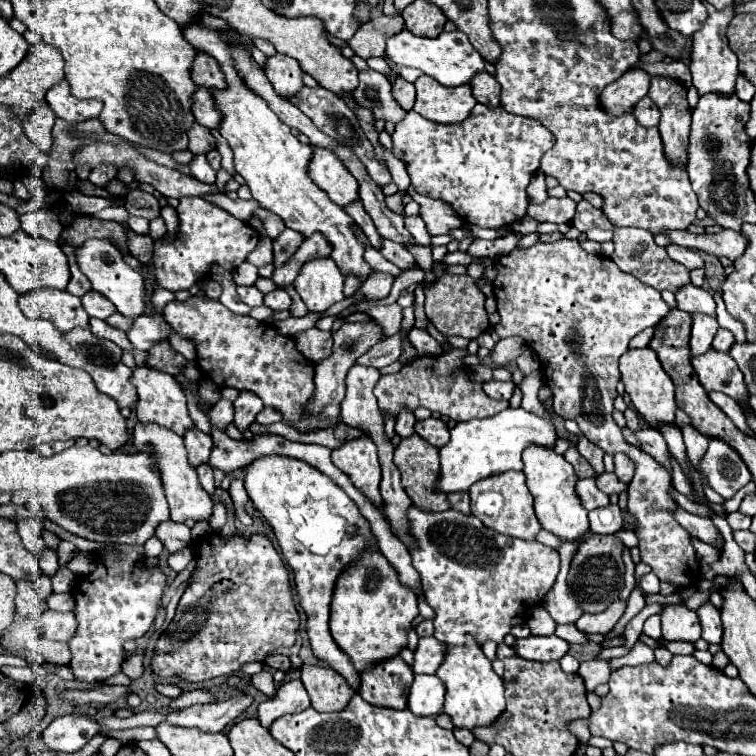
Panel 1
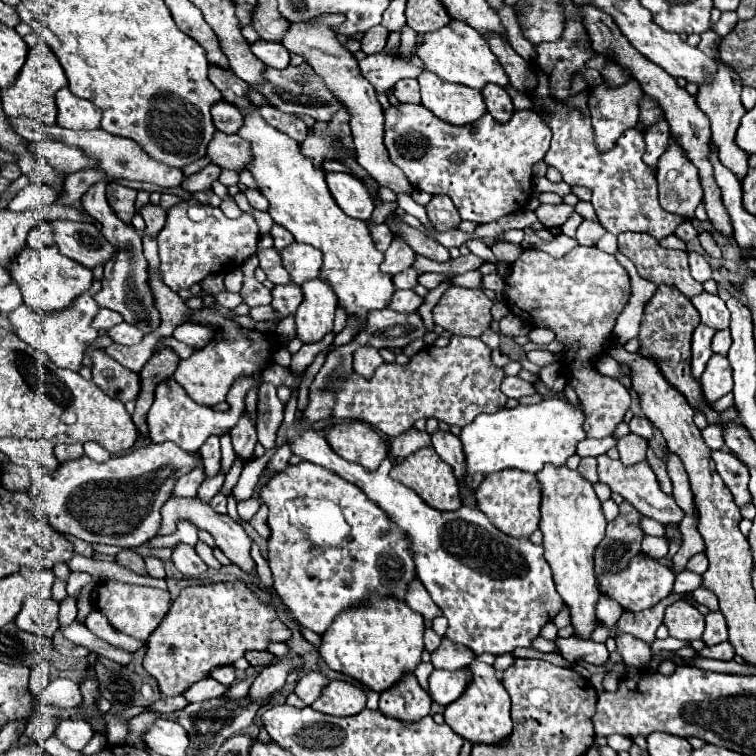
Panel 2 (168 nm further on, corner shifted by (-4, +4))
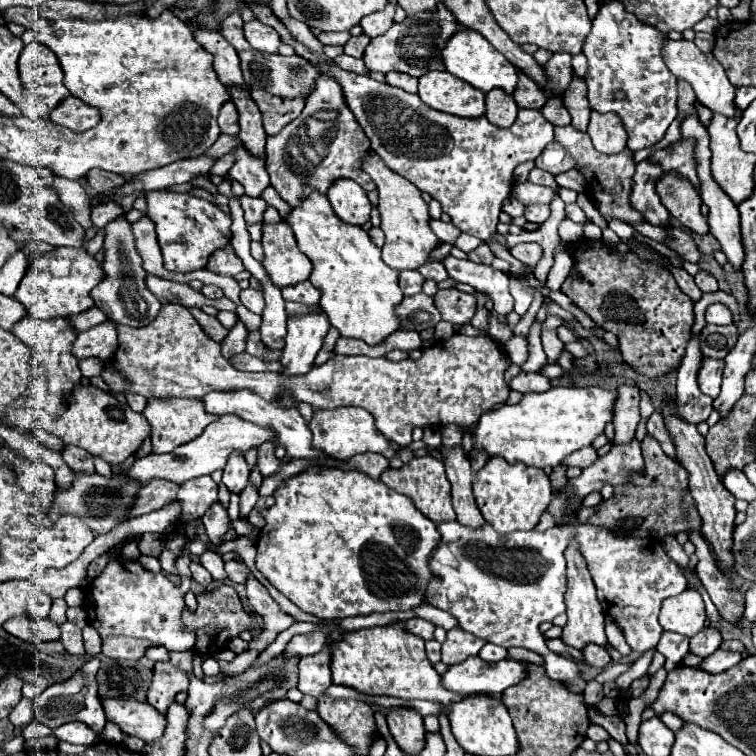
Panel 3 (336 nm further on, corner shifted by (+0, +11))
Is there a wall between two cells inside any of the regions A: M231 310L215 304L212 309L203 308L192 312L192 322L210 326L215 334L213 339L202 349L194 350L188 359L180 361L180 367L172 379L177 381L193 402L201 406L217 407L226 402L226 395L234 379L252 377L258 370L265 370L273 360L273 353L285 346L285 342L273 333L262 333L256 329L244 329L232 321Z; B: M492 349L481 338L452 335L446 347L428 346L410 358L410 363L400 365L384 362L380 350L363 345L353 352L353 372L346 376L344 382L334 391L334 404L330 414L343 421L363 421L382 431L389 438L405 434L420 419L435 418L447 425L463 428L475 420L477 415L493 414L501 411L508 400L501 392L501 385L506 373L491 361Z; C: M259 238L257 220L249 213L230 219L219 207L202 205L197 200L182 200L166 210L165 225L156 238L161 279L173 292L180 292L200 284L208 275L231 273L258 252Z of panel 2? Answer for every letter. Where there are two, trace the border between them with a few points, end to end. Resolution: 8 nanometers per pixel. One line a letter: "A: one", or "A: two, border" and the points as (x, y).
A: one
B: two, border (384, 362), (367, 378), (353, 370)
C: one

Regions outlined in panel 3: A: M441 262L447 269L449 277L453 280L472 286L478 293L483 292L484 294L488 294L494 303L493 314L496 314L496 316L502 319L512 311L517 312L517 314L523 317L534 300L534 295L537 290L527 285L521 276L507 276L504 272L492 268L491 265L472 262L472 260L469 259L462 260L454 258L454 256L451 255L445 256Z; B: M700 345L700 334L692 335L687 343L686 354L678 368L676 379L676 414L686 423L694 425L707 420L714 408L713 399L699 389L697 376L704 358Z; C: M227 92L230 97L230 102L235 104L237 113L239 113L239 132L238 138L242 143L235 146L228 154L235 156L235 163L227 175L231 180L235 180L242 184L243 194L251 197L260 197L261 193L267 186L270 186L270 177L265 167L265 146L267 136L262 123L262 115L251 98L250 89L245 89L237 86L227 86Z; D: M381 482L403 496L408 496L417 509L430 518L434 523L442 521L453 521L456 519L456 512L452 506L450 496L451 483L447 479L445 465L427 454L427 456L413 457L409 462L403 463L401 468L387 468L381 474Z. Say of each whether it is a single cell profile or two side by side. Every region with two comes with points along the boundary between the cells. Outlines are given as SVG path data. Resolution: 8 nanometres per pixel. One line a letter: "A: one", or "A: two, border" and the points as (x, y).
A: two, border (508, 276), (508, 288), (513, 298), (514, 310)
B: one
C: two, border (241, 143), (251, 154), (263, 157)
D: one

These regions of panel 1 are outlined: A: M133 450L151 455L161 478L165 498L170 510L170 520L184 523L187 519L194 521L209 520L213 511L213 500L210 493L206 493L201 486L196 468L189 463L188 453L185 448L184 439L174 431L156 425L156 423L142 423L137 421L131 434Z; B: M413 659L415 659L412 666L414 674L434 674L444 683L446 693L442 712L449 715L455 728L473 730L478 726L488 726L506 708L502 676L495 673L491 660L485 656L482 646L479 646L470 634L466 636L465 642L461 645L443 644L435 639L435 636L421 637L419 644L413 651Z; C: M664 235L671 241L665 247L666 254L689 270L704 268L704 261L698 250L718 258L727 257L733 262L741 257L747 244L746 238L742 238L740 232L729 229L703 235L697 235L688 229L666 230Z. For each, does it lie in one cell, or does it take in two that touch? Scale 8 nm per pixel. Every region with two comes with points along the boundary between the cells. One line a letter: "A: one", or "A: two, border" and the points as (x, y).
A: one
B: two, border (445, 644), (443, 658), (434, 673)
C: two, border (671, 243), (674, 242), (697, 250)

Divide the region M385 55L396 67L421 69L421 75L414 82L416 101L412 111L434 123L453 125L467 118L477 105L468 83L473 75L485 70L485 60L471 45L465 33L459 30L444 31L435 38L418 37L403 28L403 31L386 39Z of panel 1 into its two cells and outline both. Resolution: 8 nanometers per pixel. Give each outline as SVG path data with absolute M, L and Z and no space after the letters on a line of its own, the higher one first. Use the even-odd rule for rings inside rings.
M403 28L403 31L390 35L386 39L385 55L396 67L412 67L421 69L423 74L437 79L441 85L447 87L458 87L471 81L473 75L485 70L485 60L471 45L465 33L459 30L444 31L435 38L418 37Z
M421 75L414 82L416 101L412 111L434 123L453 125L467 118L477 105L468 84L458 87L441 85L430 75Z

